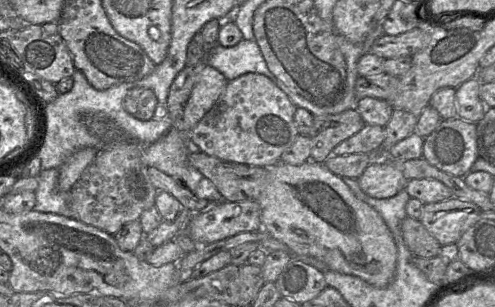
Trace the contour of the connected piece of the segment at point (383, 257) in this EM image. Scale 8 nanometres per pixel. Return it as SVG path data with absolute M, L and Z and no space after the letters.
M307 161L301 165L294 166L279 162L278 164L269 167L268 185L255 201L260 204L262 229L273 238L287 245L291 253L294 255L313 257L322 262L329 270L356 276L375 287L386 287L393 280L397 263L397 246L391 231L387 227L381 215L370 205L356 198L342 179L329 171L323 163Z

